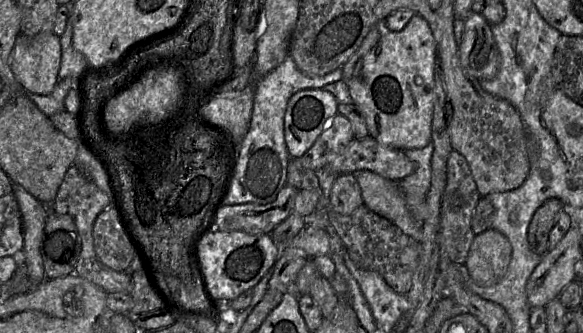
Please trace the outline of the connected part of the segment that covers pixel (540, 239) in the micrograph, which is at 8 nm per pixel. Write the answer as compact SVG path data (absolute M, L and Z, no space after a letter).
M559 199L547 200L534 214L528 229L528 243L538 255L548 252L549 235L565 205Z

